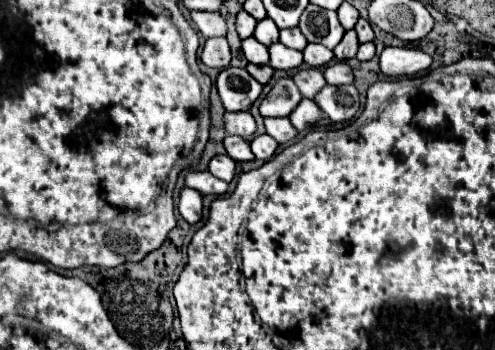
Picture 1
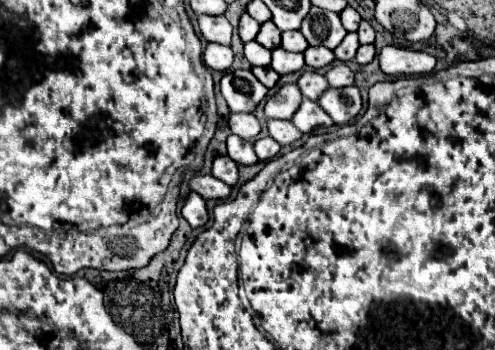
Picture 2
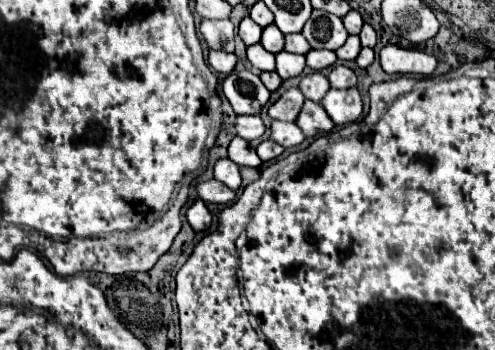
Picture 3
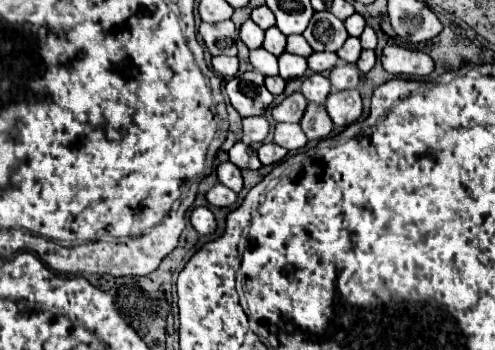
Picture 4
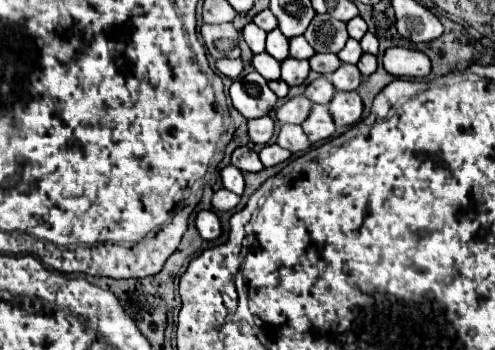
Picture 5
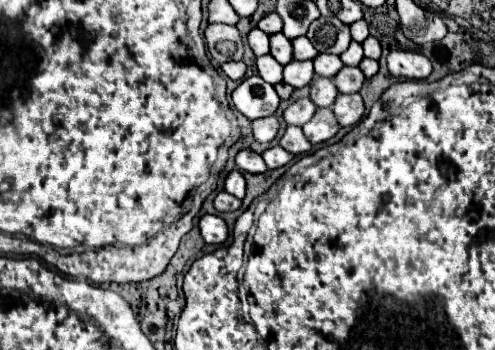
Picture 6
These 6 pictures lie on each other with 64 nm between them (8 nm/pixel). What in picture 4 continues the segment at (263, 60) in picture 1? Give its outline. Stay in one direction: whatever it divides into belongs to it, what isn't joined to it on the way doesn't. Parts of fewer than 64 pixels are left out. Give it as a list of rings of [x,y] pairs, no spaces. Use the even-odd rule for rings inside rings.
[[[264,48],[250,50],[250,62],[264,76],[278,76],[278,58],[266,52]]]

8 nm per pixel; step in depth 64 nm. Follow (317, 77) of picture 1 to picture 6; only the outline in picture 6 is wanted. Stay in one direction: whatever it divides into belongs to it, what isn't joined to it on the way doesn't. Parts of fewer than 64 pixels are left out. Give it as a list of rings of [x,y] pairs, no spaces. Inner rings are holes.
[[[314,78],[310,84],[310,100],[318,106],[318,108],[328,108],[334,104],[338,96],[338,88],[334,86],[334,82],[330,78]]]

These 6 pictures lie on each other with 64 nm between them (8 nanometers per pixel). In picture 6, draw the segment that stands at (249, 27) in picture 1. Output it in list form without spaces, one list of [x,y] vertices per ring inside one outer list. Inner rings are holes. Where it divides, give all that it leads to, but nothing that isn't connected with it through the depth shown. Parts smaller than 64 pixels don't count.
[[[254,28],[254,30],[248,34],[248,44],[250,44],[250,48],[254,50],[256,56],[270,54],[270,38],[268,38],[268,34],[260,32],[258,28]]]

